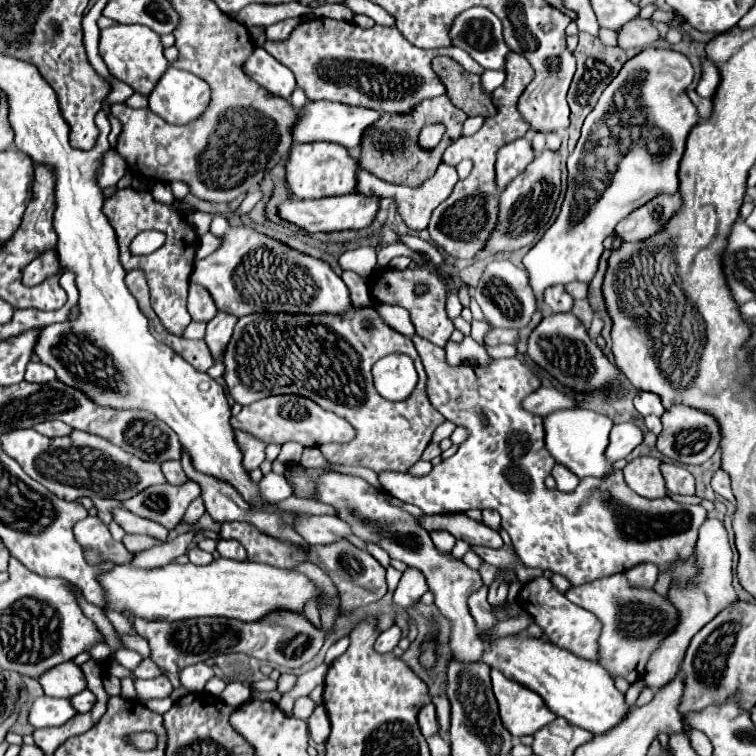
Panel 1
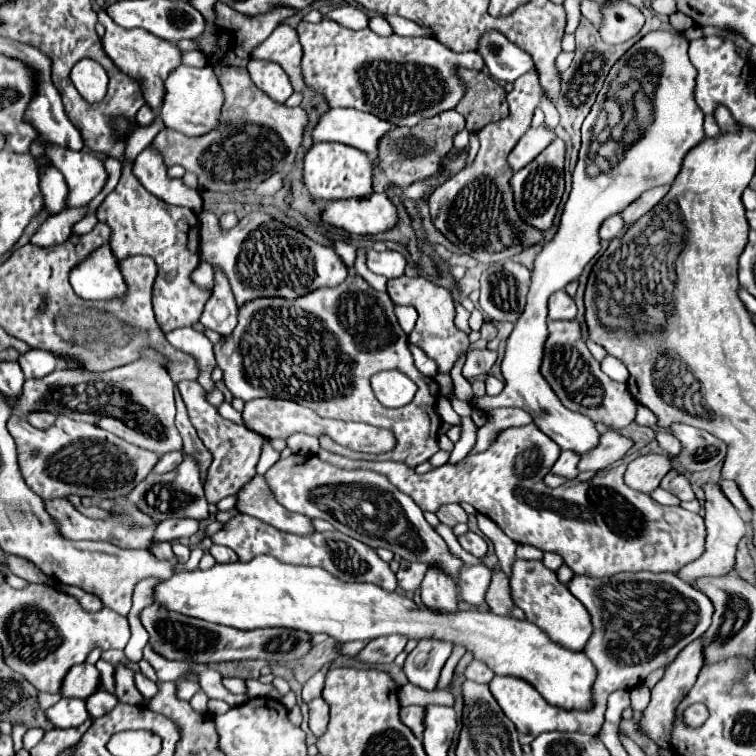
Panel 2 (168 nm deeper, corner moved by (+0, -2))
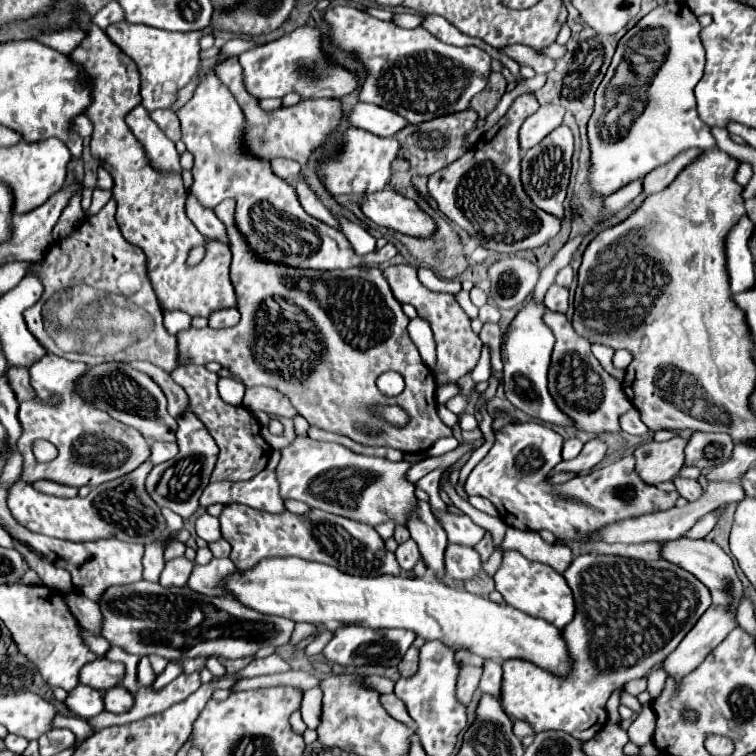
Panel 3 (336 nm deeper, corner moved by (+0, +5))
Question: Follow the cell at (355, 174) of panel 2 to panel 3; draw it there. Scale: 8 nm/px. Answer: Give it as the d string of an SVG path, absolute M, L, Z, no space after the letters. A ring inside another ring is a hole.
M348 128L344 136L346 136L344 152L336 158L324 160L318 170L324 176L324 184L328 192L332 192L334 196L380 192L390 180L390 174L392 174L390 168L400 152L400 142L396 138L380 138L360 128Z

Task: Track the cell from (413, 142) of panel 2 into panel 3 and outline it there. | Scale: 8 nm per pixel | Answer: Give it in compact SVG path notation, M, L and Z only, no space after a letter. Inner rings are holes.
M464 110L464 112L434 118L424 124L410 124L404 130L400 130L400 134L396 134L396 138L402 144L402 156L410 162L410 166L412 166L412 170L416 170L416 174L432 176L440 168L456 162L466 152L464 138L476 128L476 120L478 120L478 114L474 110ZM458 142L460 142L460 152L458 152ZM442 150L444 150L444 156L442 156Z

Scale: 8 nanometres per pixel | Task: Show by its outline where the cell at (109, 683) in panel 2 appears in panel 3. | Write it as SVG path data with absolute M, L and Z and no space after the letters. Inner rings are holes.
M80 628L80 636L82 636L82 642L86 642L86 646L90 646L90 650L96 652L98 656L104 656L108 652L108 648L110 648L106 638L102 638L102 636L98 636L98 634L90 632L90 630Z

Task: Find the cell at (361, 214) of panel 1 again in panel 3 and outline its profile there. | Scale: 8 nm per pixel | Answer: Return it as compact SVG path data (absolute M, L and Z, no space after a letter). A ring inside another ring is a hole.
M382 190L370 194L360 206L362 212L378 226L386 226L414 238L430 238L436 232L434 218L400 192Z

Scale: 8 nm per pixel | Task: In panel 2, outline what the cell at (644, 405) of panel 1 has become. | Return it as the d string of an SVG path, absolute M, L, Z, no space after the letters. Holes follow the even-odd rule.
M638 405L636 423L638 425L646 425L646 427L656 427L656 415L650 409L646 409L644 405Z

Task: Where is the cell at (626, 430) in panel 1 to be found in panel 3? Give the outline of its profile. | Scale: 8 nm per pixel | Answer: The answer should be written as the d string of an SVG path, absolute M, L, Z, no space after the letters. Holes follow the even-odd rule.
M592 438L590 442L584 444L582 452L576 458L562 460L560 464L556 464L552 474L556 474L556 472L574 472L574 474L586 472L586 470L594 468L604 458L604 454L606 454L606 444L598 438Z

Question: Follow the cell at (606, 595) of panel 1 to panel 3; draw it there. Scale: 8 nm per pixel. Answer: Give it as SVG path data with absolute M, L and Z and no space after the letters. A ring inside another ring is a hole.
M580 554L574 556L572 564L562 574L574 594L576 614L572 622L562 632L562 638L568 646L568 656L572 668L566 676L554 676L552 672L534 666L528 660L504 660L504 682L502 682L502 708L514 718L526 720L532 724L534 732L544 730L562 730L580 740L592 740L606 724L606 700L616 688L622 688L630 680L648 676L650 668L664 662L670 652L682 642L682 638L692 630L696 620L708 610L712 598L708 588L702 582L696 582L692 574L672 566L666 560L634 560L624 556L606 556L606 554ZM646 618L646 626L638 620ZM612 664L612 666L608 666Z

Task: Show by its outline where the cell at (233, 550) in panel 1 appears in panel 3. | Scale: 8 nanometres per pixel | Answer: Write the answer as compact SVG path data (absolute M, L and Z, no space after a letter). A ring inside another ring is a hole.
M226 540L210 542L210 544L208 544L208 548L212 550L212 554L214 554L216 558L224 558L224 556L228 556L228 554L230 554L230 544L228 544Z

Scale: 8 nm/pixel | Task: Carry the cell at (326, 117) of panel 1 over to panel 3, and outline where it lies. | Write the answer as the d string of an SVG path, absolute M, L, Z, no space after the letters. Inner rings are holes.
M360 102L350 114L350 124L362 130L368 130L376 136L394 136L404 126L408 126L408 120L392 110L384 110L376 104Z

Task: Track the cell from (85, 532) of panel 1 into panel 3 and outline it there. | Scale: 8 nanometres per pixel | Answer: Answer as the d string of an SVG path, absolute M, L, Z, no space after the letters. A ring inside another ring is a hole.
M144 462L140 468L136 468L132 474L126 474L124 478L110 480L108 486L96 486L86 498L74 496L74 498L58 498L44 492L38 492L22 478L14 482L12 490L8 490L8 510L20 526L54 536L64 538L72 542L84 542L84 540L100 540L100 538L120 538L124 542L138 542L138 544L150 544L160 538L160 534L166 530L166 520L160 512L160 506L152 502L150 494L144 490L144 478L152 470L152 462Z

